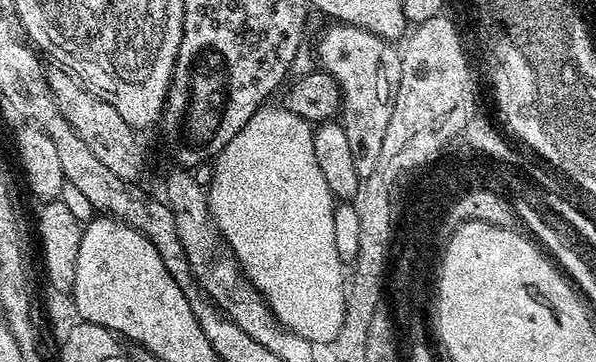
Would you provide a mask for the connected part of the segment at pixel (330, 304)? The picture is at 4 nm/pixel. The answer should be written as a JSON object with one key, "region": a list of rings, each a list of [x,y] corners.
{"region":[[[266,105],[260,107],[253,114],[251,121],[239,129],[231,141],[216,155],[213,167],[213,180],[207,183],[207,194],[209,197],[209,210],[213,212],[213,220],[222,237],[229,243],[229,248],[235,253],[235,257],[241,263],[241,270],[245,276],[255,285],[255,289],[265,298],[265,304],[275,313],[275,317],[281,322],[282,327],[291,335],[303,337],[308,343],[313,344],[318,337],[325,337],[333,331],[334,326],[341,327],[341,292],[344,287],[337,277],[343,268],[339,253],[335,249],[335,217],[333,209],[335,196],[331,189],[327,189],[327,180],[323,177],[323,169],[319,169],[319,161],[315,158],[315,141],[313,140],[314,128],[303,117],[291,113],[283,105]]]}

